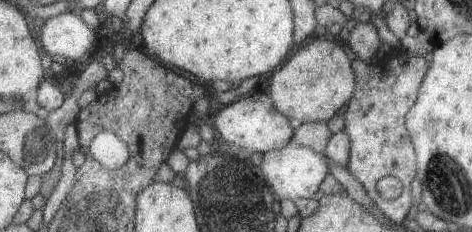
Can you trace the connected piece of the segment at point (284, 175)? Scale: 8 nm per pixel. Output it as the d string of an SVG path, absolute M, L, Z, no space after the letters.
M292 141L283 149L266 151L260 167L260 176L267 183L271 192L281 199L314 198L319 191L322 181L330 173L327 156L310 149L310 147L293 143Z

